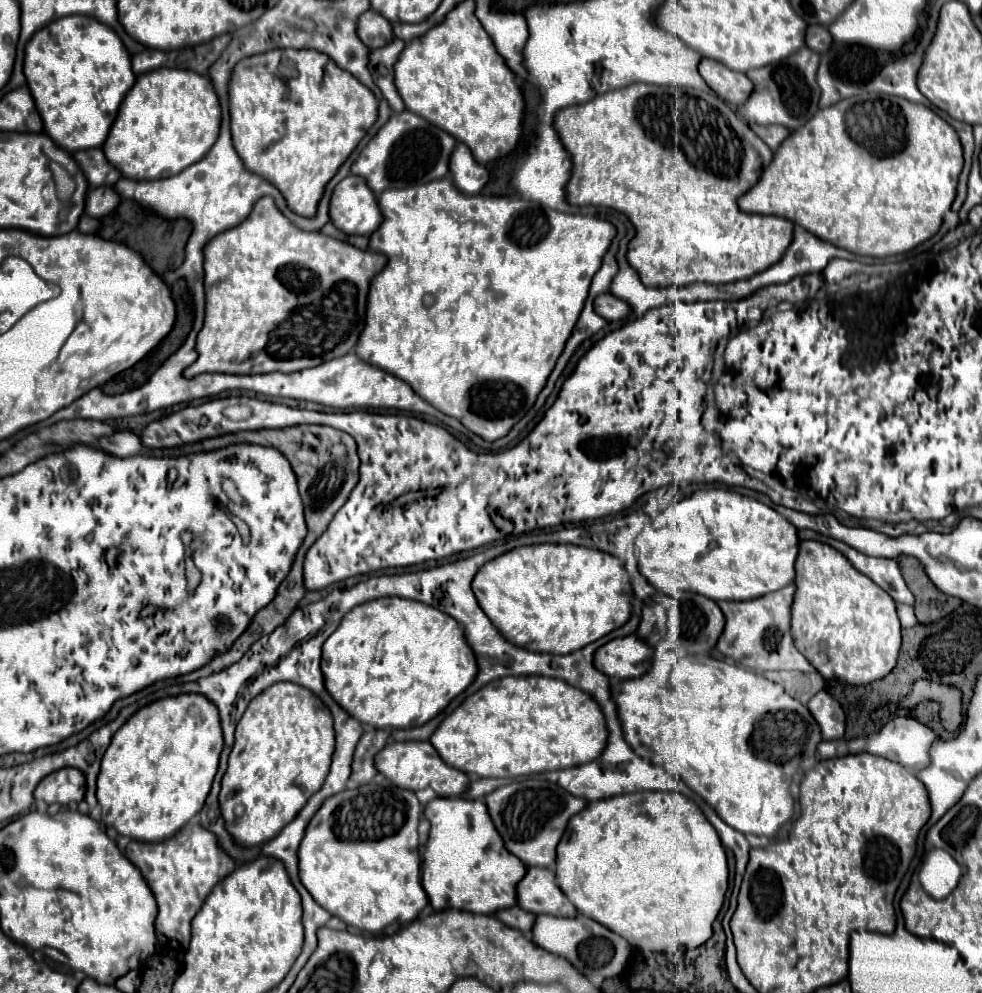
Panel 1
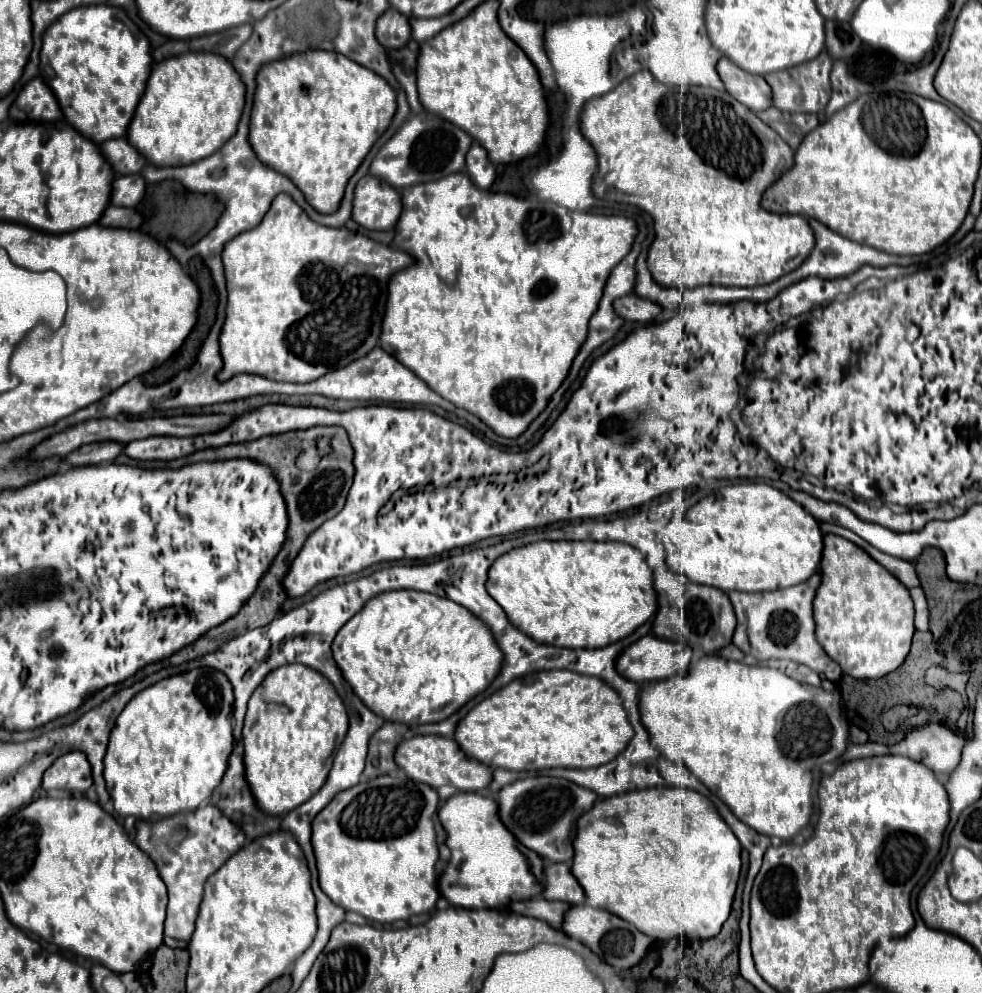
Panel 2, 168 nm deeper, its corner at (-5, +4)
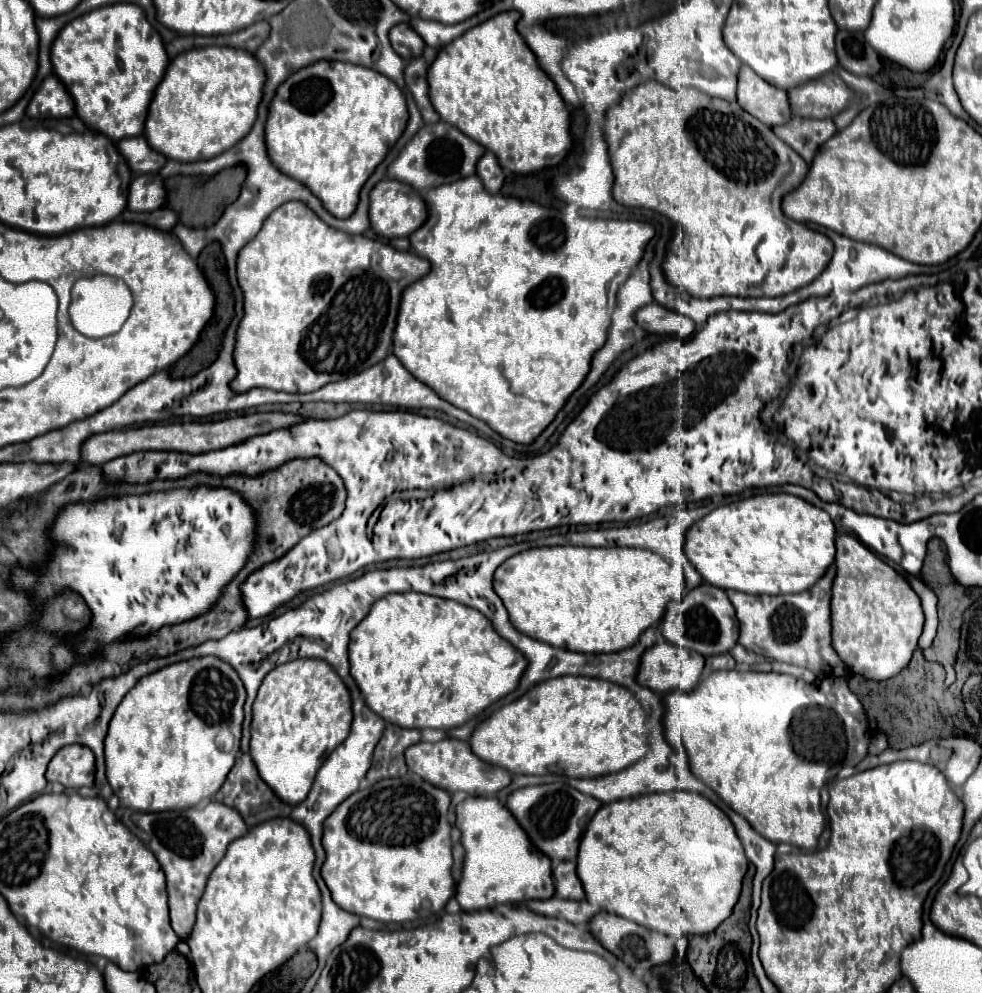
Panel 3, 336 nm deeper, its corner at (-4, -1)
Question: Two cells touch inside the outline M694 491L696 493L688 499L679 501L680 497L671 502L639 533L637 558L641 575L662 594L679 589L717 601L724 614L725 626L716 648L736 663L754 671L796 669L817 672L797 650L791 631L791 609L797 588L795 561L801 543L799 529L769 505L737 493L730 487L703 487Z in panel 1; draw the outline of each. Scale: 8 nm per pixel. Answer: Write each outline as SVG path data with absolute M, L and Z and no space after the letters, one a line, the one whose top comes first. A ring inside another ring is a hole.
M717 486L716 488L699 488L694 489L696 493L692 493L688 499L682 499L682 497L675 499L673 502L658 515L654 517L643 531L639 533L637 538L637 552L638 552L638 564L641 571L641 575L651 584L653 587L659 590L660 593L672 593L672 591L687 591L691 593L698 593L704 595L708 599L714 601L747 601L750 599L756 599L757 597L764 596L768 593L773 593L776 590L787 587L791 583L795 583L796 569L795 561L799 553L799 543L801 543L798 537L798 531L796 526L787 522L781 513L777 513L769 505L764 505L761 501L757 501L747 495L737 493L730 487Z
M791 583L787 587L756 599L717 602L724 614L725 626L716 648L726 657L754 671L796 669L802 672L817 672L793 643L791 609L796 588L795 583Z

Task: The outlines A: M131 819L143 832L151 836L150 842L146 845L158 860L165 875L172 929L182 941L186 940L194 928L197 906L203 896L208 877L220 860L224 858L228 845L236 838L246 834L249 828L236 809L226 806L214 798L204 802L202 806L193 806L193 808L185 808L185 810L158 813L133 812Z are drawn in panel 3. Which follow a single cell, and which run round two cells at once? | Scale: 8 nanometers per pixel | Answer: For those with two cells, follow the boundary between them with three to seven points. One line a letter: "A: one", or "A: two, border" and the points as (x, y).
A: one

